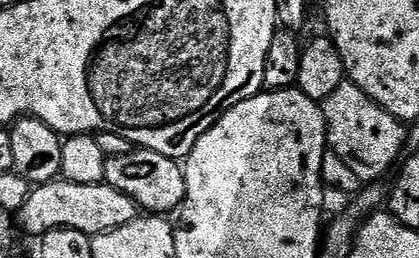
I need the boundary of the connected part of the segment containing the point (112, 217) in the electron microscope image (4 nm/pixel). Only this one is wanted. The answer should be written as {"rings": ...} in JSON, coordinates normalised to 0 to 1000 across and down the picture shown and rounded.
{"rings":[[[158,698],[105,705],[76,733],[69,775],[60,775],[53,814],[43,818],[41,860],[74,907],[100,915],[136,884],[174,884],[212,911],[248,907],[270,884],[289,884],[334,841],[337,802],[298,744],[253,717],[174,713]]]}

